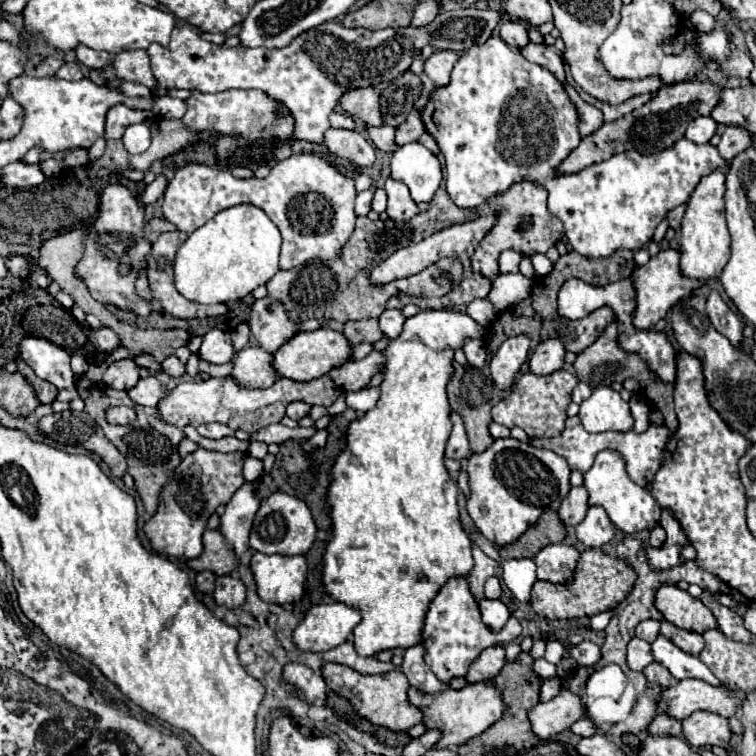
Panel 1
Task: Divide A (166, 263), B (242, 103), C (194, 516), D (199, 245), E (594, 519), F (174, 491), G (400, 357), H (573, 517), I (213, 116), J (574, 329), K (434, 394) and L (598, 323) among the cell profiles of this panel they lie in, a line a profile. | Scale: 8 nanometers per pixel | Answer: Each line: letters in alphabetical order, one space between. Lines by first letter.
A
B I
C F
D
E
G K
H
J L

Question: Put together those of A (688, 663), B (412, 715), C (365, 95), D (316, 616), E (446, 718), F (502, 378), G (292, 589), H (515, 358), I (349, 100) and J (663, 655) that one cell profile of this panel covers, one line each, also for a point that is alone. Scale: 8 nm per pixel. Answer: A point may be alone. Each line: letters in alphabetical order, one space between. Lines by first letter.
A J
B
C I
D
E
F H
G

